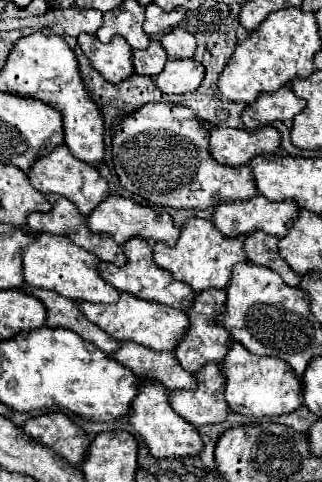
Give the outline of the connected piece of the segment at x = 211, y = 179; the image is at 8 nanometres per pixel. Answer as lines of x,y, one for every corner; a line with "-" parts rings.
158,102
130,114
114,130
112,158
122,186
156,206
206,210
220,202
258,196
248,166
222,166
210,156
208,130
186,106

